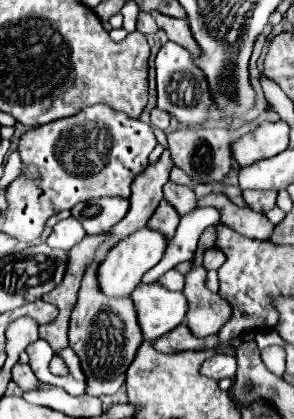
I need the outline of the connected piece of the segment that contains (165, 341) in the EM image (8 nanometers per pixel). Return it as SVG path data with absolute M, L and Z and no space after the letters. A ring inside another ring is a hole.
M182 322L176 326L176 330L170 330L168 334L160 336L154 342L156 350L160 352L180 352L180 350L206 350L206 348L218 348L218 338L216 336L206 336L206 338L196 338L190 328Z

